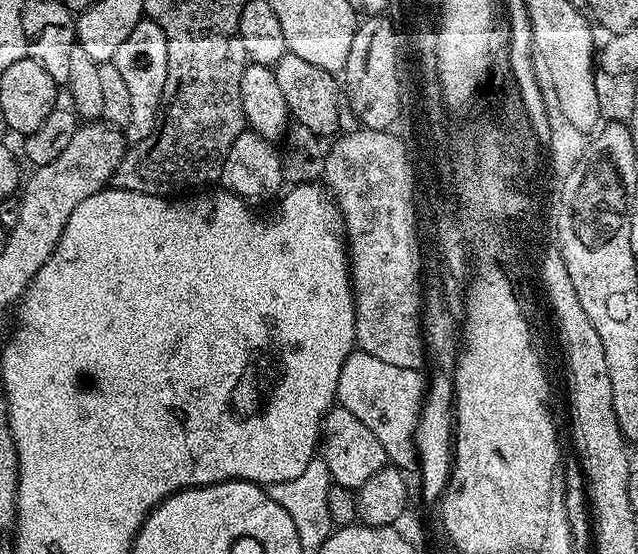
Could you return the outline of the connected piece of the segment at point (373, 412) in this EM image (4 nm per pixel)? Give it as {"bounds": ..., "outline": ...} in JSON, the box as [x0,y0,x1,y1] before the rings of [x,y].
{"bounds":[336,348,426,476],"outline":[[[356,348],[346,364],[342,364],[336,397],[339,405],[358,416],[358,420],[362,420],[362,424],[374,432],[391,465],[397,466],[406,476],[416,476],[420,473],[420,463],[417,461],[415,434],[425,391],[426,378],[421,371],[385,364],[375,356],[370,356],[370,352]]]}

